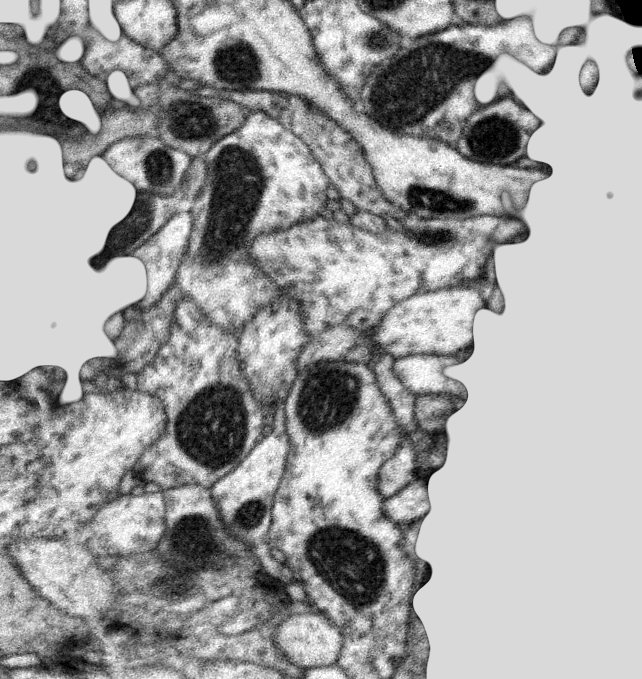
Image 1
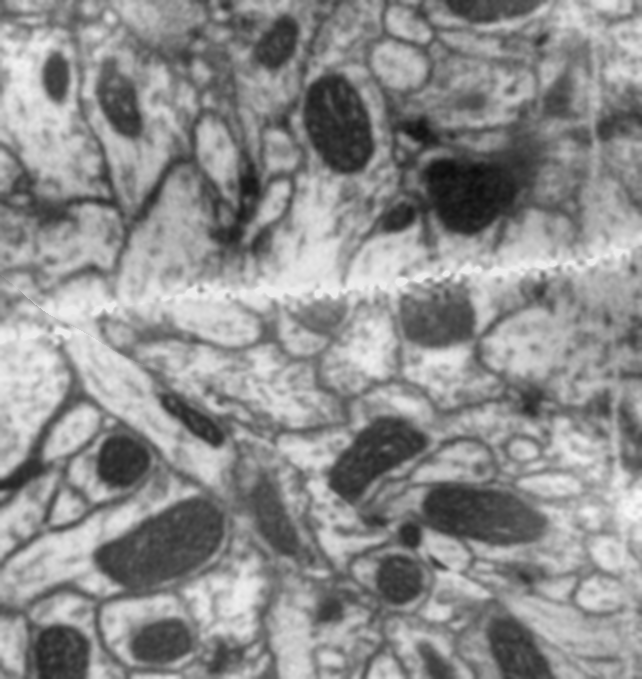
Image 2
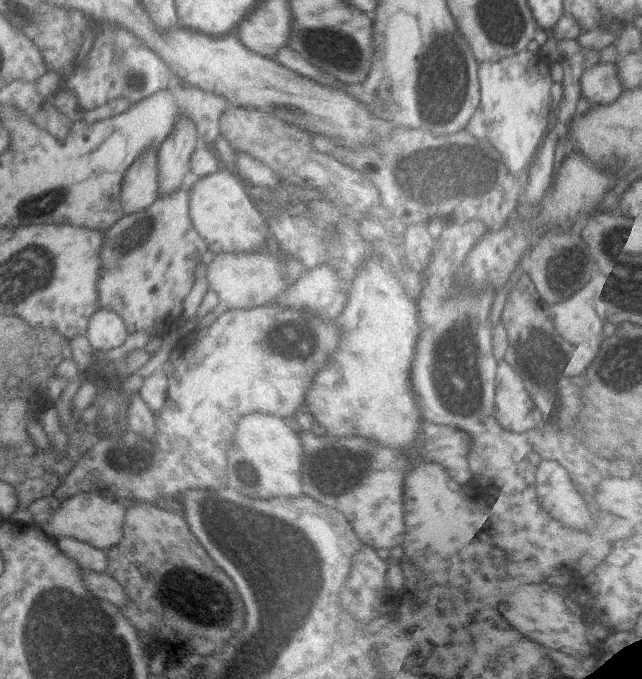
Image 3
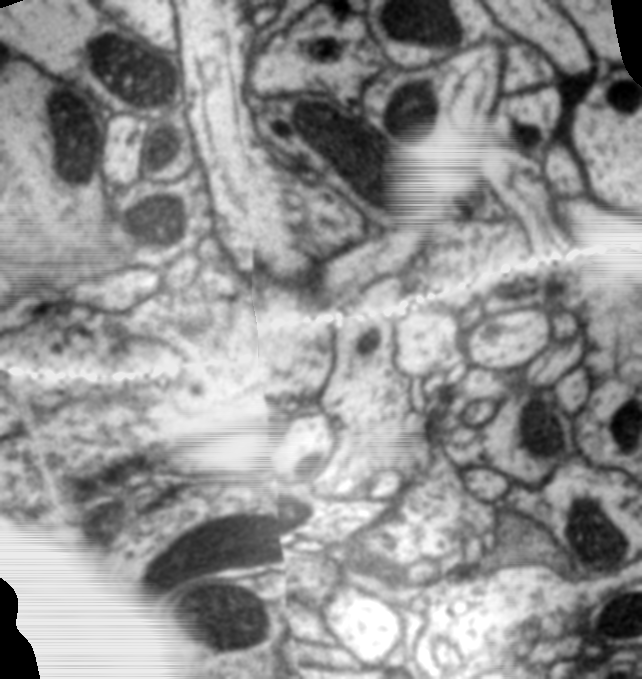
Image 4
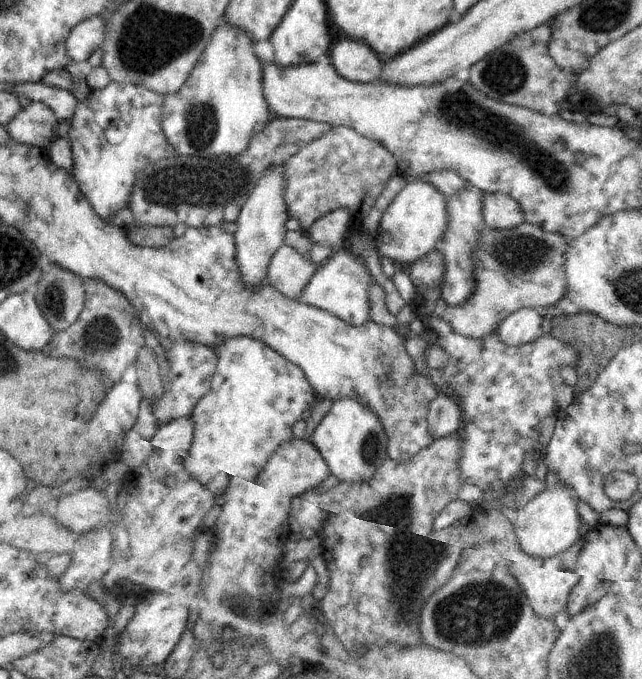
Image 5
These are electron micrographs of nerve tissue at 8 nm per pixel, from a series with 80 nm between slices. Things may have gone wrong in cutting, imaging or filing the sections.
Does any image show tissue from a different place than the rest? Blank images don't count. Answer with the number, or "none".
none

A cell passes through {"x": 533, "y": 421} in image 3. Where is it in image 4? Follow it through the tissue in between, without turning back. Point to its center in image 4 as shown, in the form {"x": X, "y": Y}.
{"x": 115, "y": 291}

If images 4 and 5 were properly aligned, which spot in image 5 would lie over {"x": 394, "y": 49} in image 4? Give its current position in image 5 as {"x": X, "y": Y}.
{"x": 153, "y": 80}

